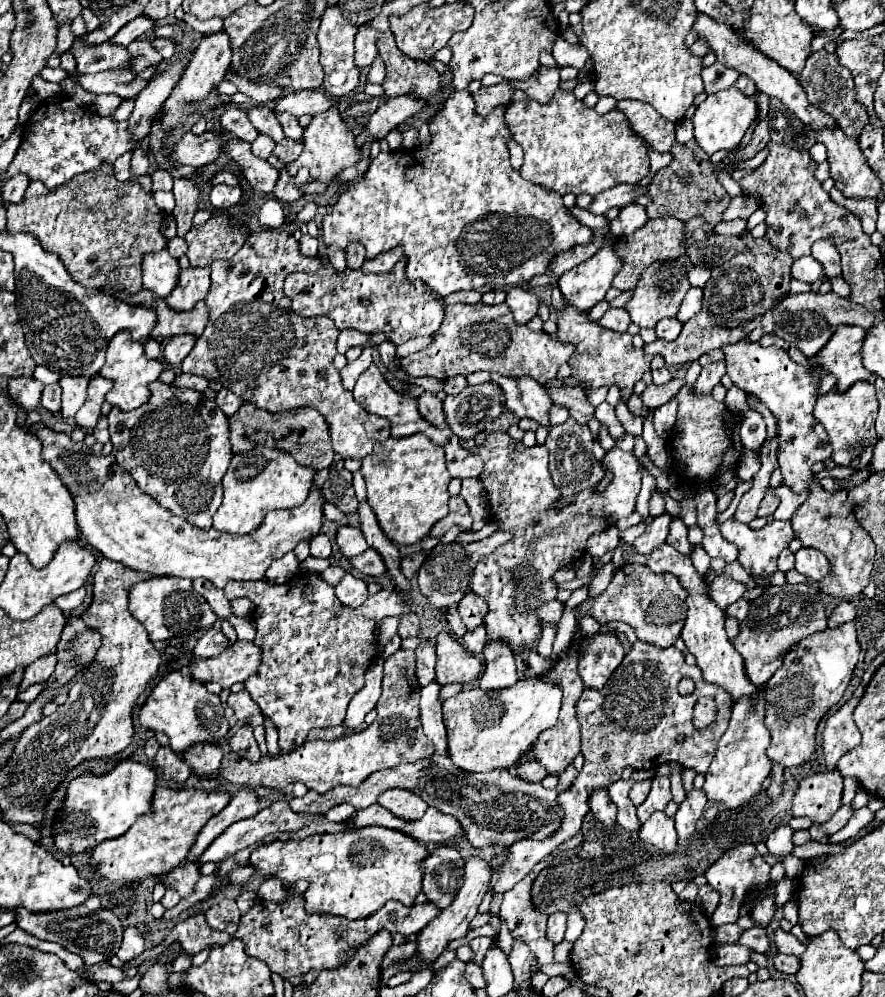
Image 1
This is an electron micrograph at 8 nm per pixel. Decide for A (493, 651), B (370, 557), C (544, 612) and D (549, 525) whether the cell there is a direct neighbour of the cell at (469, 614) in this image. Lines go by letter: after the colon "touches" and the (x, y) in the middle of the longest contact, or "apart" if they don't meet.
A: apart
B: apart
C: apart
D: touches (486, 604)

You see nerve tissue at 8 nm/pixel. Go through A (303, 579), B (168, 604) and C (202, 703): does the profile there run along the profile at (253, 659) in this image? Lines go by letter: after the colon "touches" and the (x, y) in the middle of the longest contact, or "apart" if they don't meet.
A: touches (260, 659)
B: apart
C: touches (195, 678)

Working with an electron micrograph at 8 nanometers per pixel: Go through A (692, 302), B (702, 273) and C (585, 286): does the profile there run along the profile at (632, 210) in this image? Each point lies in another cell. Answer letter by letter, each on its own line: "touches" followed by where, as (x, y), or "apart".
A: apart
B: apart
C: touches (611, 233)

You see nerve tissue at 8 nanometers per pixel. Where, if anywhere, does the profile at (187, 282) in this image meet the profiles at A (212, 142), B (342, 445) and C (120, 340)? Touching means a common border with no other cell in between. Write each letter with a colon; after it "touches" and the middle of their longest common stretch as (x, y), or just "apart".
A: apart
B: touches (209, 282)
C: apart

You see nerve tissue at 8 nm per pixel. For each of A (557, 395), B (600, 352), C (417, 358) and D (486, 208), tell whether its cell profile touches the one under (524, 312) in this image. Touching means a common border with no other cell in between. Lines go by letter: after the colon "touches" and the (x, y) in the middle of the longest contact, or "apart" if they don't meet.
A: apart
B: apart
C: touches (512, 314)
D: touches (516, 286)

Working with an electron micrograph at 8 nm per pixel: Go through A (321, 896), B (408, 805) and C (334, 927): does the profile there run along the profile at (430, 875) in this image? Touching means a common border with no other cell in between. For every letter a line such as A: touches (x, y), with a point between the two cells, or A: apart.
A: touches (422, 870)
B: apart
C: touches (435, 905)

